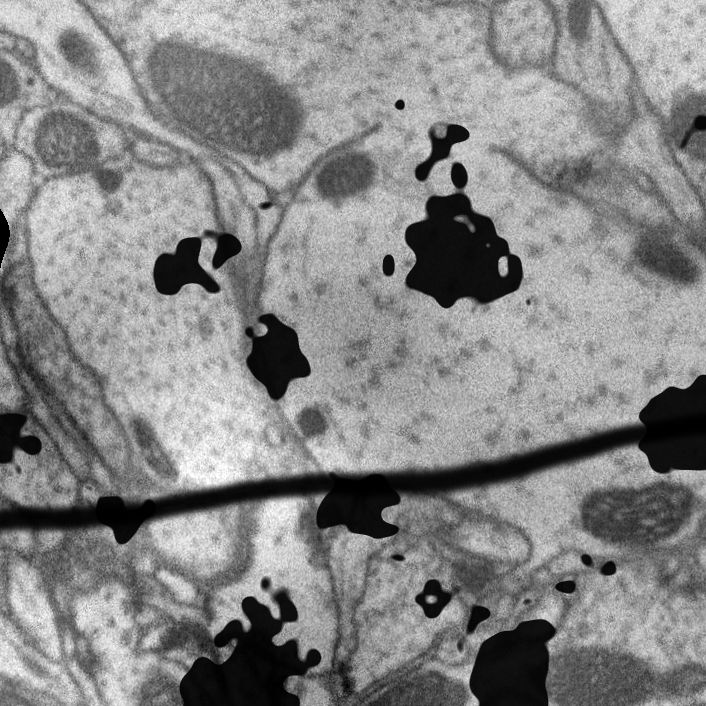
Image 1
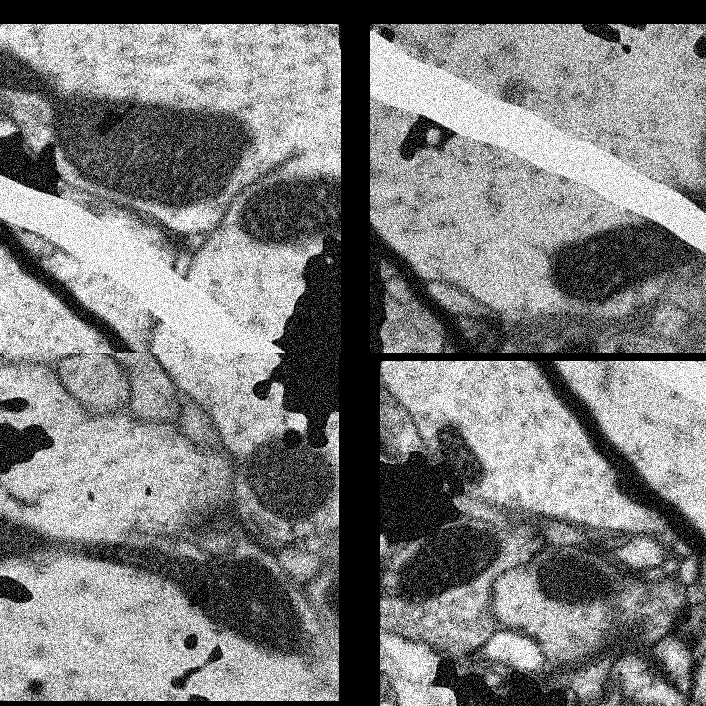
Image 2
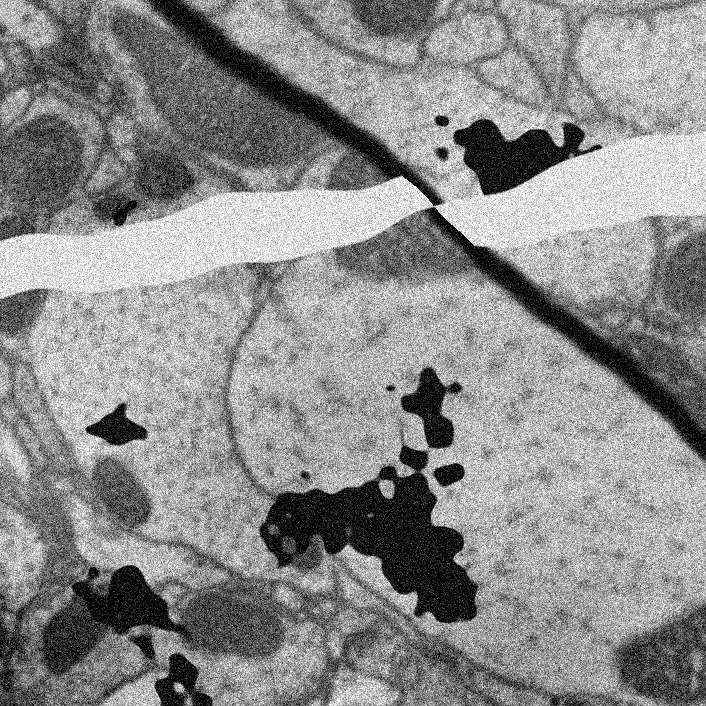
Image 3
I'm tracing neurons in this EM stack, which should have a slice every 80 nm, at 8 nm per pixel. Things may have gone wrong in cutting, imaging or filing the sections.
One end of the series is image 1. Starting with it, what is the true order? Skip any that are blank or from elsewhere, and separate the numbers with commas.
1, 2, 3

